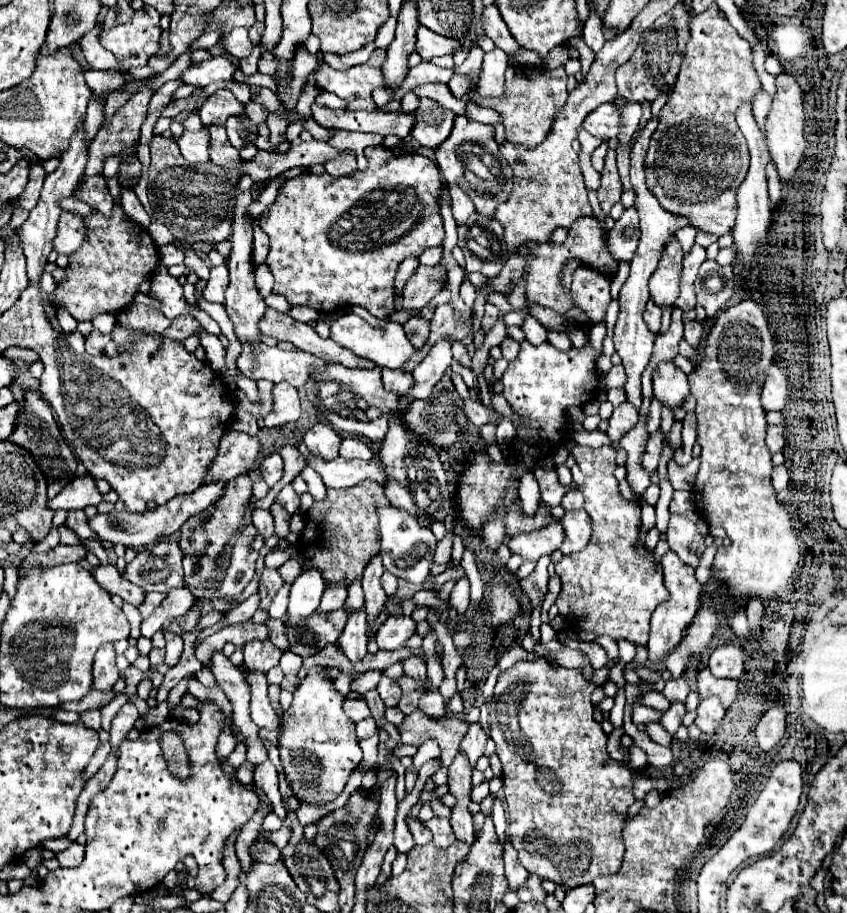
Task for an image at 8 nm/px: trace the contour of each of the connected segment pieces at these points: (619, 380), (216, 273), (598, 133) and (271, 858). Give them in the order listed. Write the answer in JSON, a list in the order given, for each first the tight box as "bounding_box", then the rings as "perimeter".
[{"bounding_box":[606,366,626,388],"perimeter":[[[612,366],[612,370],[606,374],[606,386],[608,388],[614,388],[614,386],[622,386],[624,380],[626,380],[626,372],[622,366]]]},{"bounding_box":[204,266,228,302],"perimeter":[[[216,266],[210,270],[210,280],[204,288],[204,298],[208,302],[224,302],[224,290],[228,286],[228,268]]]},{"bounding_box":[584,104,622,140],"perimeter":[[[602,104],[584,120],[584,130],[588,130],[592,136],[600,140],[610,140],[614,136],[620,136],[622,116],[614,104]]]},{"bounding_box":[250,840,280,864],"perimeter":[[[256,840],[252,846],[250,846],[250,854],[254,861],[265,862],[273,864],[280,860],[280,852],[274,844],[270,844],[268,840]]]}]

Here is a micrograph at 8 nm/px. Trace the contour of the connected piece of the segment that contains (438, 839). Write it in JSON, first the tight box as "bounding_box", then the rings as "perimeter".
{"bounding_box":[424,818,456,848],"perimeter":[[[432,818],[428,822],[424,822],[426,828],[430,828],[430,832],[434,834],[434,844],[438,848],[448,848],[450,844],[456,842],[456,838],[452,836],[452,828],[450,828],[450,822],[446,818]]]}

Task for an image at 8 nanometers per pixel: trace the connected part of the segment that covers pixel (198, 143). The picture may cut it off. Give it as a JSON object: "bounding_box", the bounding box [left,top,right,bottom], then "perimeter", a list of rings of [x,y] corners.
{"bounding_box":[178,128,210,164],"perimeter":[[[202,128],[198,132],[184,130],[184,134],[178,138],[178,146],[180,146],[182,156],[190,164],[210,162],[210,156],[208,156],[208,130],[206,128]]]}

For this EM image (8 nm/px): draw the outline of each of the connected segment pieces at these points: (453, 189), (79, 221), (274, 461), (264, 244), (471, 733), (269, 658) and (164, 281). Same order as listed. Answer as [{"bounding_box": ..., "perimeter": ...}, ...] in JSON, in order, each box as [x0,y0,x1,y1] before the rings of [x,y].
[{"bounding_box":[450,184,476,224],"perimeter":[[[456,184],[450,186],[450,196],[452,196],[452,214],[458,224],[466,224],[466,220],[476,214],[476,206],[470,200],[470,196]]]},{"bounding_box":[54,212,88,256],"perimeter":[[[62,212],[58,222],[58,234],[54,240],[54,250],[60,254],[70,256],[80,248],[80,244],[88,238],[88,228],[84,224],[84,218],[80,214]]]},{"bounding_box":[260,454,284,488],"perimeter":[[[268,454],[268,456],[264,456],[262,462],[260,462],[260,468],[262,468],[262,478],[264,478],[264,482],[270,488],[280,482],[282,472],[284,472],[282,470],[282,458],[280,458],[280,454]]]},{"bounding_box":[254,232,268,264],"perimeter":[[[254,232],[254,262],[260,264],[268,256],[268,236],[266,232]]]},{"bounding_box":[460,722,488,766],"perimeter":[[[472,722],[468,728],[468,734],[464,736],[460,750],[470,758],[470,764],[474,766],[476,760],[484,754],[484,746],[486,746],[488,734],[484,732],[484,728],[480,726],[480,722]]]},{"bounding_box":[244,642,282,672],"perimeter":[[[250,642],[244,646],[244,664],[250,668],[250,670],[258,670],[258,672],[268,672],[270,668],[278,666],[278,660],[280,660],[282,652],[270,642]]]},{"bounding_box":[148,266,188,318],"perimeter":[[[162,266],[160,270],[154,272],[152,280],[150,280],[150,292],[148,292],[148,298],[160,302],[160,310],[166,318],[176,318],[176,316],[182,316],[188,310],[188,304],[182,296],[182,286],[176,278],[172,278],[166,270],[166,266]]]}]

